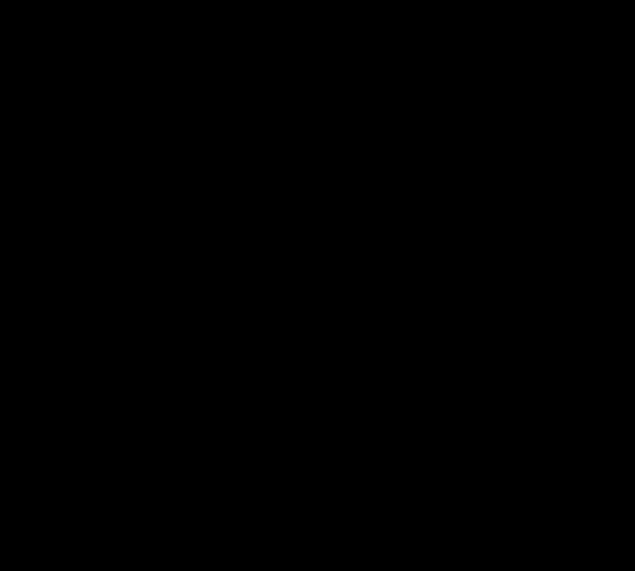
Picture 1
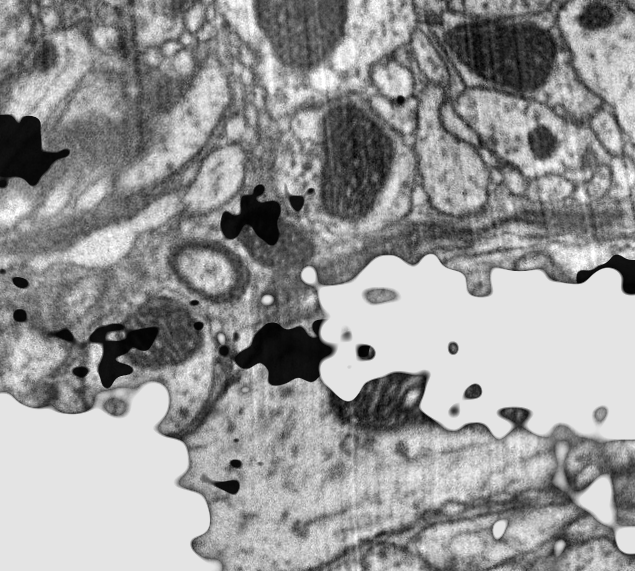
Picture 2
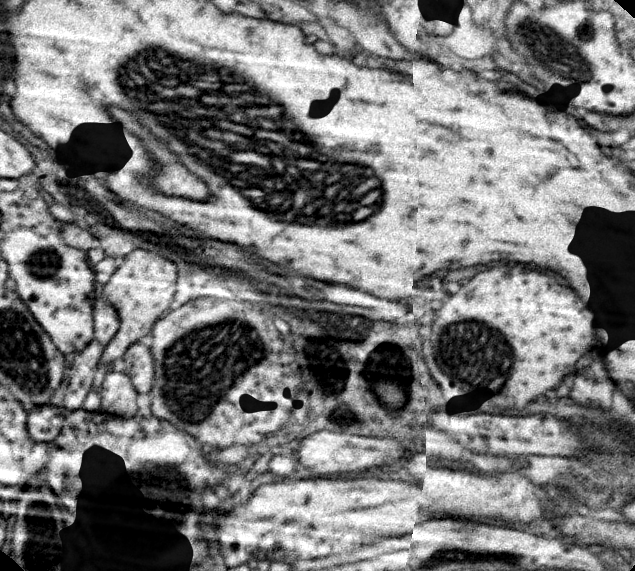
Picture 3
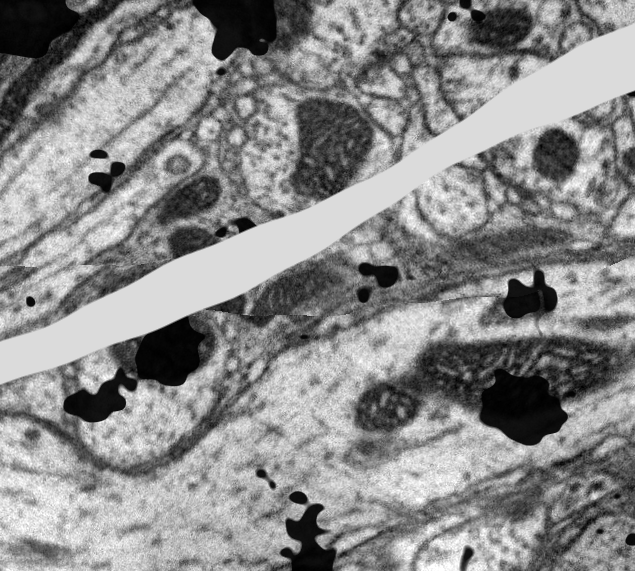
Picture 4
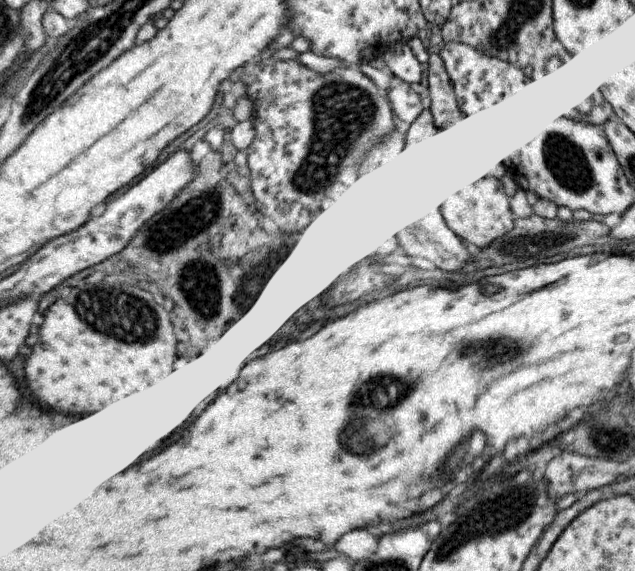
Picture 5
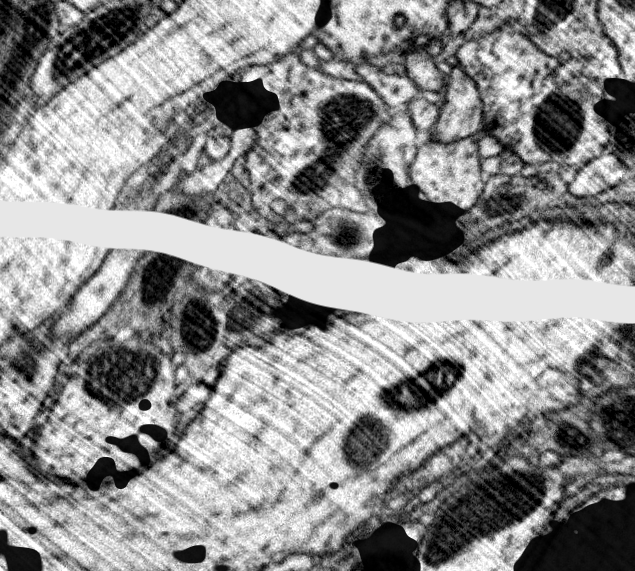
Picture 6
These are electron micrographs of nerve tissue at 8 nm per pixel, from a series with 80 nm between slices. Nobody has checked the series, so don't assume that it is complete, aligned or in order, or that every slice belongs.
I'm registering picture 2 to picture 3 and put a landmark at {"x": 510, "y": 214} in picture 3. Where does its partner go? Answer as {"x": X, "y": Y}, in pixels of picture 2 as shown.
{"x": 218, "y": 465}

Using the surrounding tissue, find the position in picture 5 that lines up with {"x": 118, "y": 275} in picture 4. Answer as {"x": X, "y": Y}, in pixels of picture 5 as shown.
{"x": 96, "y": 284}

